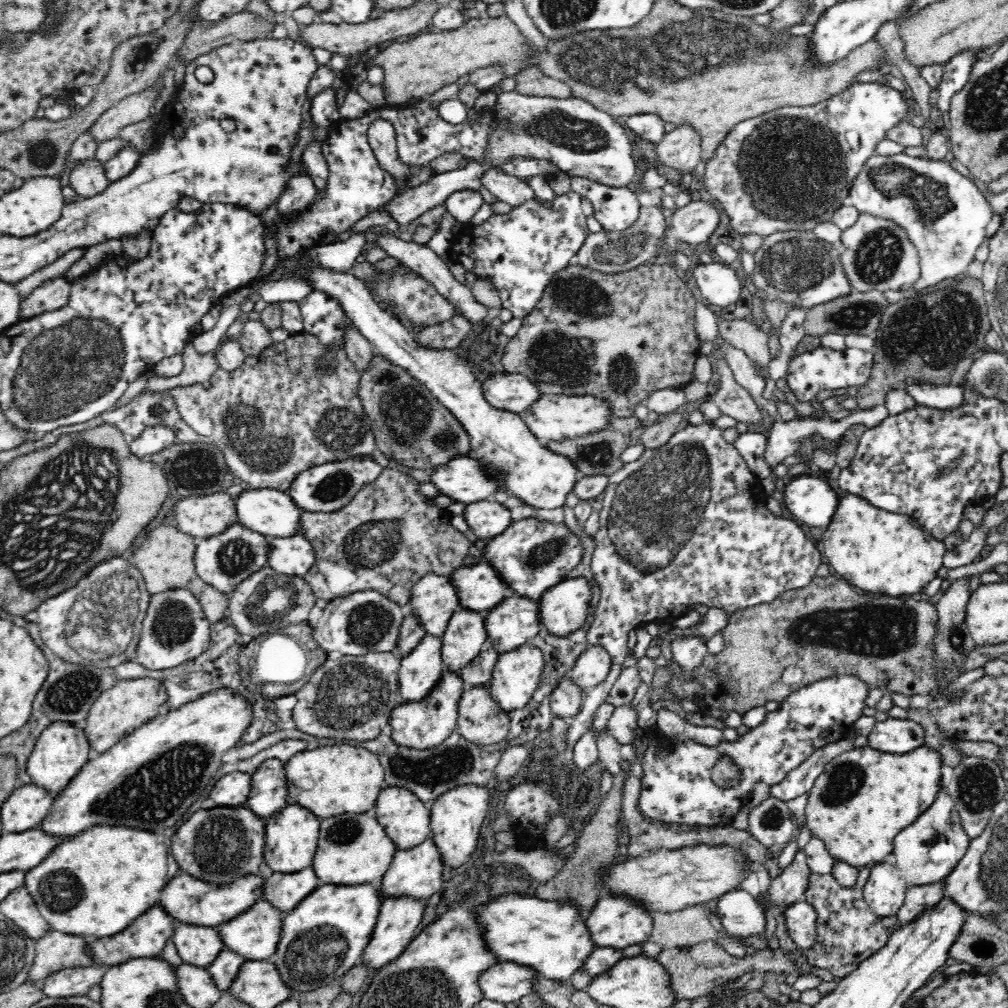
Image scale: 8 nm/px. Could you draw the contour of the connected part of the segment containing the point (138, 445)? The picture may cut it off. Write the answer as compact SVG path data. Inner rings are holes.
M152 426L135 438L129 445L129 451L138 461L144 461L146 456L158 454L173 444L175 444L175 436L171 430L163 426Z

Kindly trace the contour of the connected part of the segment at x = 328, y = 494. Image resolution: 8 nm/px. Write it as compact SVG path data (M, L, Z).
M370 455L353 456L344 461L333 461L307 468L292 482L292 488L287 492L303 511L334 512L346 506L359 490L380 476L382 469Z

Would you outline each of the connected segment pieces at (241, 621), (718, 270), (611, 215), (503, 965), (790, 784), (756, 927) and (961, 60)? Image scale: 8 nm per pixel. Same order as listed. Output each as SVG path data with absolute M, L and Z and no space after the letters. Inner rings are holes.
M266 566L248 576L246 580L242 580L229 593L227 615L240 634L249 634L255 638L262 632L270 632L272 635L272 632L288 624L298 626L298 623L308 621L308 614L316 601L311 586L303 577L282 575L276 573L272 567Z
M720 262L708 265L694 264L691 273L701 290L701 295L708 300L710 306L724 308L740 298L742 280L730 265Z
M571 177L571 190L590 200L594 207L594 217L603 230L620 232L635 226L641 220L643 206L640 197L626 187L612 187L584 177Z
M501 961L484 972L479 984L482 985L486 998L506 1004L520 1001L520 998L532 994L539 975L535 968Z
M854 738L841 739L819 748L802 766L791 770L782 782L770 785L770 794L781 802L787 803L810 792L813 782L822 774L826 764L836 756L853 748Z
M742 889L729 892L718 900L716 908L721 924L736 938L764 936L768 926L767 910L756 896Z
M966 50L958 56L954 56L950 62L943 65L943 75L938 84L938 98L936 97L936 108L940 112L947 114L951 106L951 98L969 79L969 70L972 68L972 63L980 56L980 52L974 50Z

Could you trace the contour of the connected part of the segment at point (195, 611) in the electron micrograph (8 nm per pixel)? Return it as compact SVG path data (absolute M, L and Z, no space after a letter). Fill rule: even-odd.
M186 588L153 594L148 606L147 616L144 618L143 628L138 646L136 646L136 659L134 662L152 670L162 671L180 666L183 662L201 656L210 644L211 622L205 617L205 612L198 599Z

